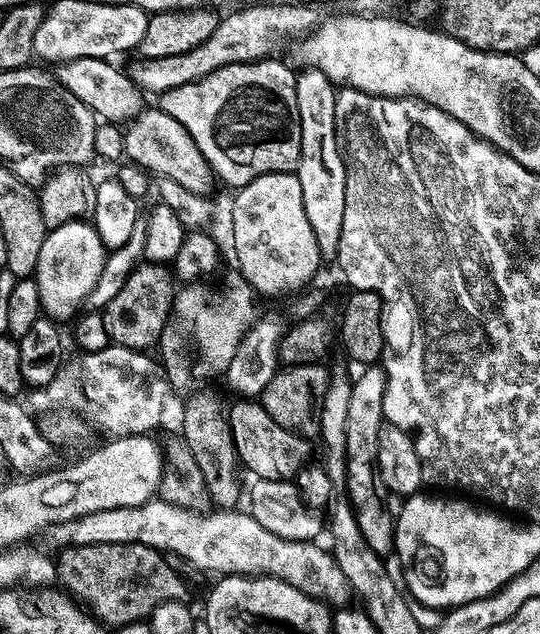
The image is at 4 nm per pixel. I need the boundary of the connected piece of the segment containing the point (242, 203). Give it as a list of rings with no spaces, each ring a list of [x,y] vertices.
[[[269,173],[249,181],[249,185],[238,188],[234,192],[235,200],[230,200],[232,219],[231,243],[235,246],[235,259],[239,262],[239,271],[244,275],[246,282],[256,292],[263,295],[279,295],[282,291],[289,291],[293,287],[303,286],[313,278],[321,266],[318,251],[317,237],[305,213],[305,204],[302,200],[301,182],[295,173]]]

